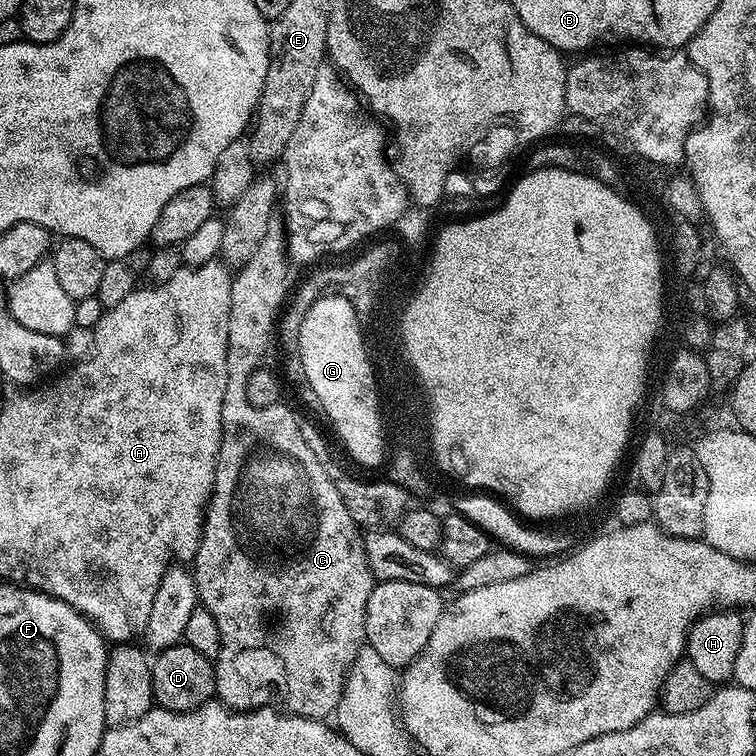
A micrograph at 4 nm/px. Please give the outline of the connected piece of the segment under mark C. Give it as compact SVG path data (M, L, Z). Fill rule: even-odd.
M273 222L266 230L266 236L262 238L258 251L251 256L250 262L246 262L243 268L235 273L232 281L230 334L226 350L226 374L228 377L226 378L226 394L222 398L224 433L216 463L216 481L212 487L212 496L208 500L208 507L204 510L204 529L196 551L194 575L199 603L206 610L210 610L210 614L214 614L214 622L218 622L220 653L214 657L214 667L216 670L216 696L219 703L225 704L229 710L250 712L258 708L269 707L273 703L272 699L283 688L288 688L289 694L292 695L291 715L328 718L335 713L338 702L344 696L344 683L348 677L348 669L351 668L352 660L365 643L366 602L372 593L374 577L372 567L368 564L364 553L361 529L350 518L350 510L346 510L346 502L342 502L342 494L338 494L338 486L334 486L330 474L326 474L322 462L318 462L314 450L310 450L309 437L304 436L303 430L300 429L299 418L287 408L287 403L281 402L274 406L255 408L250 406L250 402L246 398L246 390L244 389L246 378L250 378L250 374L254 374L254 370L265 363L264 355L268 352L268 343L271 340L273 343L278 317L290 296L288 268L290 269L290 257L286 247L286 232L279 223Z

